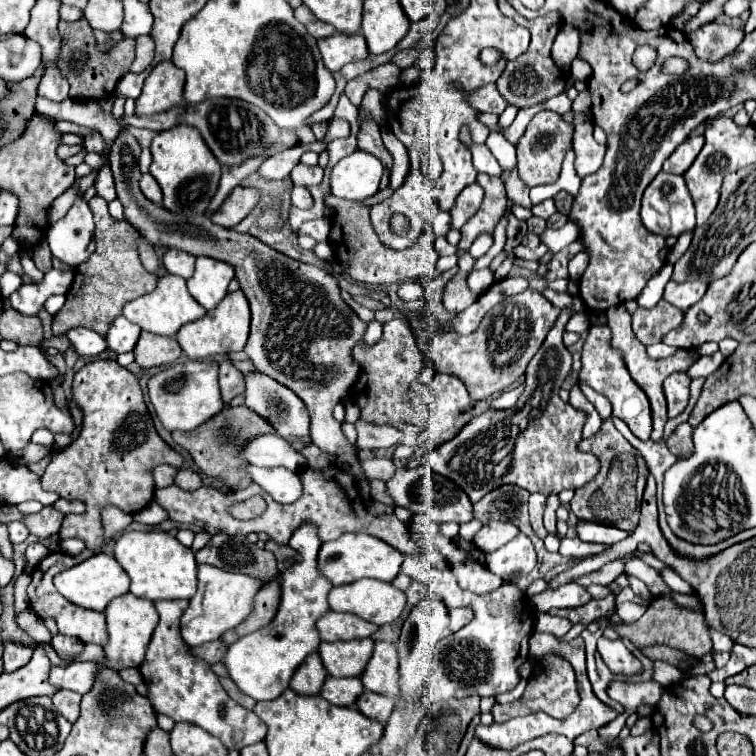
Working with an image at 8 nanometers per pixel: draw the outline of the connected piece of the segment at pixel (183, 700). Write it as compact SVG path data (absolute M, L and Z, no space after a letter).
M162 600L154 602L154 606L160 614L160 622L152 634L146 658L140 666L154 710L170 716L174 722L192 722L204 728L206 732L220 738L228 750L242 750L244 746L262 742L266 736L266 724L224 692L218 676L204 660L190 654L190 648L186 648L186 642L178 634L178 618L186 610L188 600Z

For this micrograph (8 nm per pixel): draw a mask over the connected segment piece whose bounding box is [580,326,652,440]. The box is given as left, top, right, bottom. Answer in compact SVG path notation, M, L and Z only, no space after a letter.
M594 326L588 332L588 338L582 346L582 370L580 380L588 386L592 386L596 392L606 396L612 404L612 416L624 420L632 434L640 440L648 440L652 432L652 416L650 416L650 402L642 388L632 380L630 372L626 370L622 354L610 346L610 328L608 326Z

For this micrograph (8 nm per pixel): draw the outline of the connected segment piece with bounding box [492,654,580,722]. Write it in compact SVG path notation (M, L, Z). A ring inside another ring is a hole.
M546 654L538 660L536 666L548 666L548 668L538 668L536 672L530 674L526 690L522 694L520 700L510 702L510 704L494 704L492 706L492 714L496 722L506 722L510 718L522 716L522 714L532 714L532 712L546 712L554 718L564 718L570 712L576 710L580 698L578 698L578 690L576 690L576 678L574 678L574 670L570 666L570 662L566 662L564 658L556 656L556 654Z

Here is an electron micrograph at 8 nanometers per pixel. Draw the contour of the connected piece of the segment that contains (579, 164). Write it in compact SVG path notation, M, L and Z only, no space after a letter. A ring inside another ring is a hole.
M576 114L574 118L576 132L574 132L574 150L576 150L576 172L578 176L586 176L596 172L602 166L606 146L600 146L594 136L592 128L594 124L588 122L586 114Z

